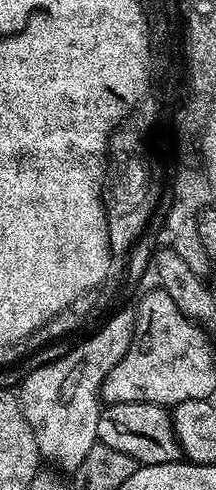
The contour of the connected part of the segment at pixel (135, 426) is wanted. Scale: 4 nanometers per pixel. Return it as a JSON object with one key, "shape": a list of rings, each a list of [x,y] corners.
{"shape":[[[112,403],[109,404],[103,410],[100,421],[98,422],[98,442],[108,445],[112,449],[120,449],[120,453],[128,453],[128,457],[132,457],[139,465],[145,465],[147,463],[176,463],[183,458],[182,450],[180,445],[176,441],[176,433],[174,432],[174,426],[170,420],[171,412],[167,410],[165,406],[156,403]]]}

